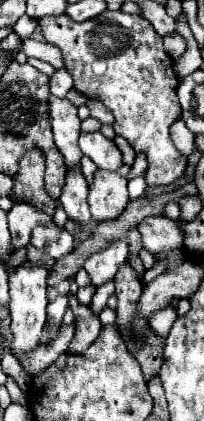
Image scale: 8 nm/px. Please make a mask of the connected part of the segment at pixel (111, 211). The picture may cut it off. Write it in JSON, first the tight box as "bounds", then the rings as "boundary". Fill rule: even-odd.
{"bounds":[89,169,129,221],"boundary":[[[97,169],[93,183],[89,187],[89,207],[93,219],[95,221],[115,219],[115,215],[121,213],[127,201],[129,201],[127,179],[117,173]]]}

